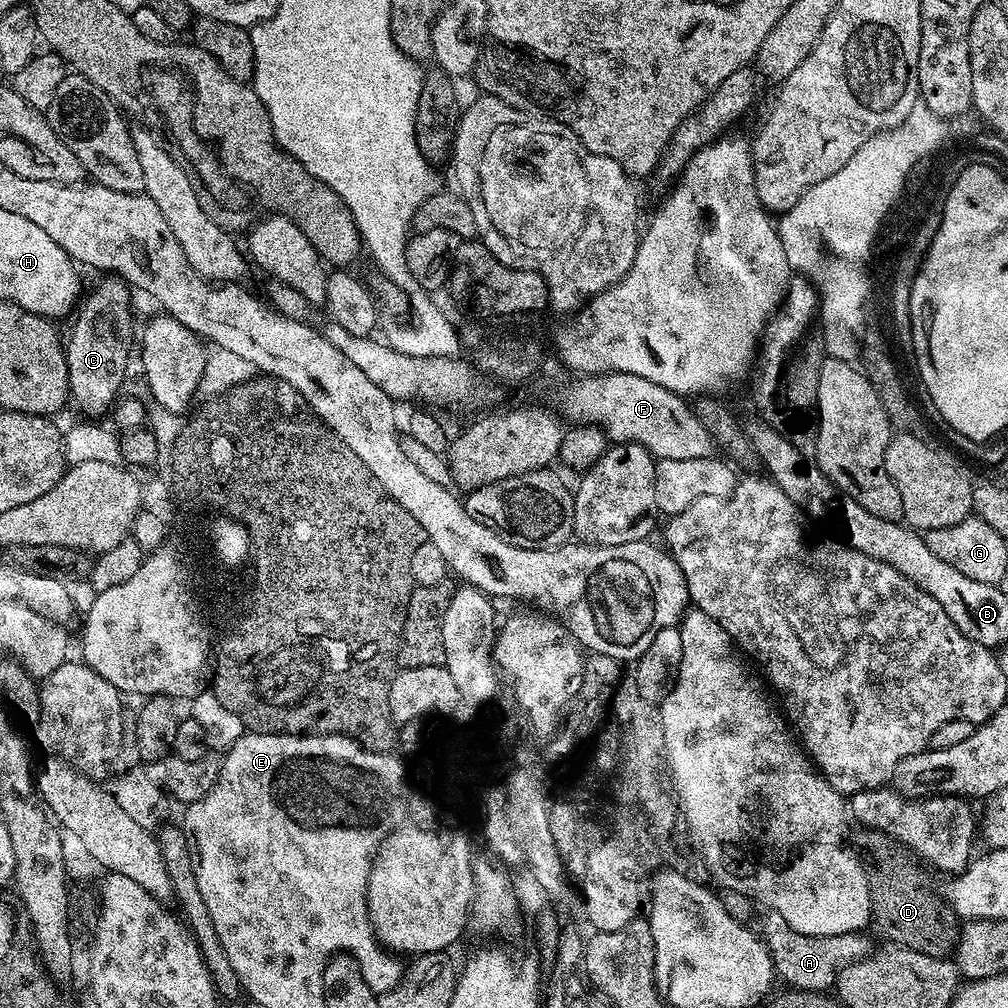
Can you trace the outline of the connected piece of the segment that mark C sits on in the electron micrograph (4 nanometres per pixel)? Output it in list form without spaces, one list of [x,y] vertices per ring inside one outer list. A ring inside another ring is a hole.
[[[108,274],[103,279],[89,296],[87,293],[83,297],[75,313],[72,337],[66,340],[68,391],[74,404],[76,400],[88,418],[100,418],[96,416],[102,415],[108,407],[109,411],[121,395],[124,371],[128,368],[128,343],[132,340],[133,289],[122,276]]]

